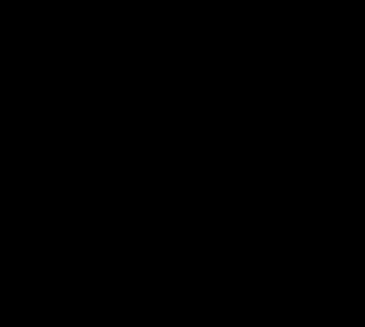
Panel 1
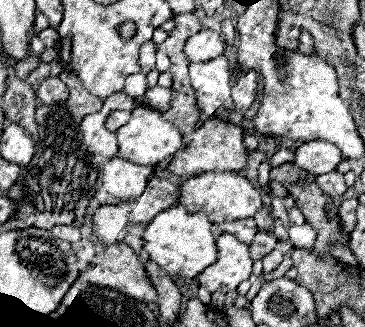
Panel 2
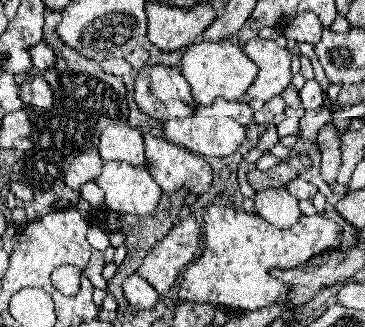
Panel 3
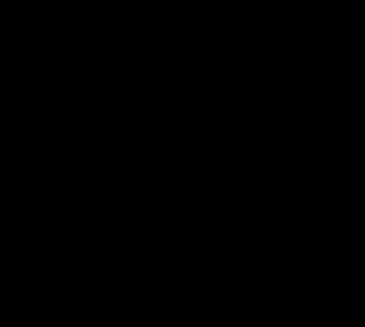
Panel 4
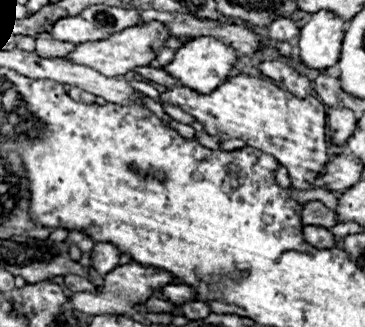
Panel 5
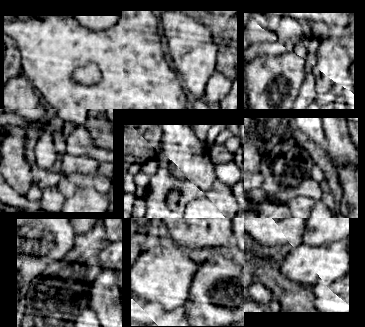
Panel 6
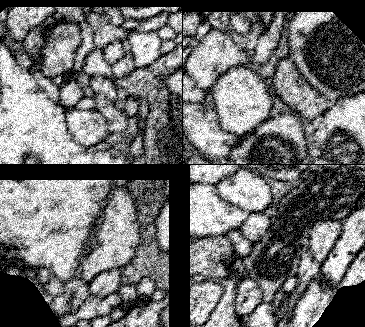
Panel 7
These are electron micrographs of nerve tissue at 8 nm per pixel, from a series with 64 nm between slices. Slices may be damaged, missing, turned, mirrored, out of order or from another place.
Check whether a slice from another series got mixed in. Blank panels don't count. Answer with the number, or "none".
5

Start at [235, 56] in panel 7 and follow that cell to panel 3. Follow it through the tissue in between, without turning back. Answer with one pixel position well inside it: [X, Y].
[273, 64]

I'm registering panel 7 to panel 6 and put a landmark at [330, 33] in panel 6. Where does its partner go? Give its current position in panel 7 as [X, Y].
[227, 33]

